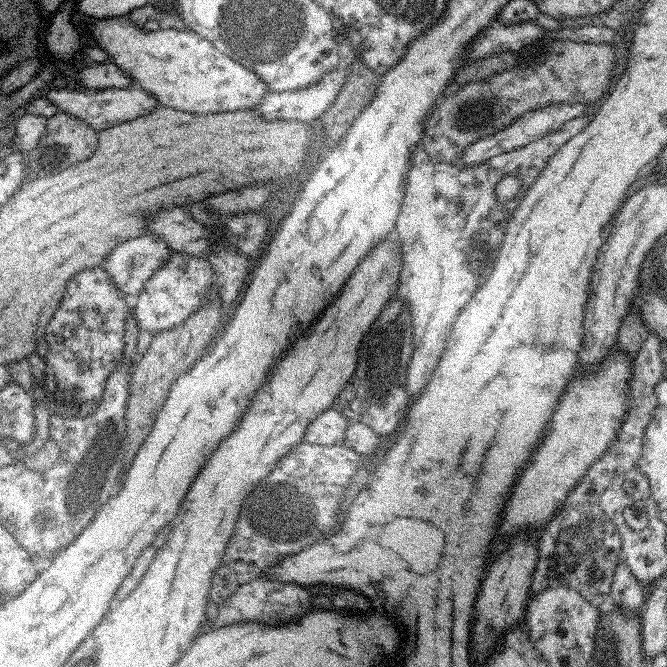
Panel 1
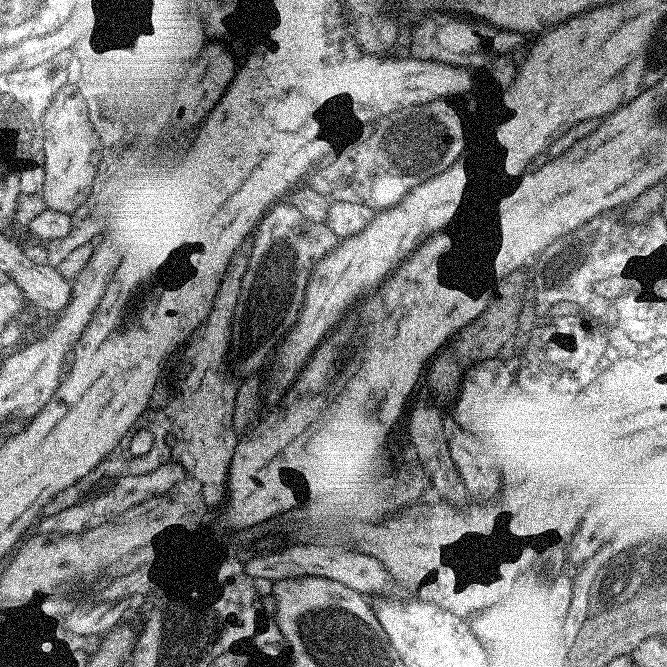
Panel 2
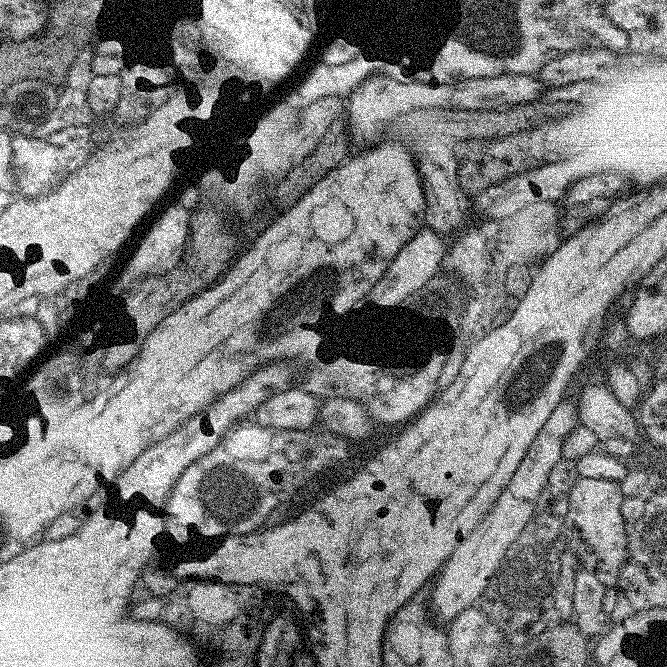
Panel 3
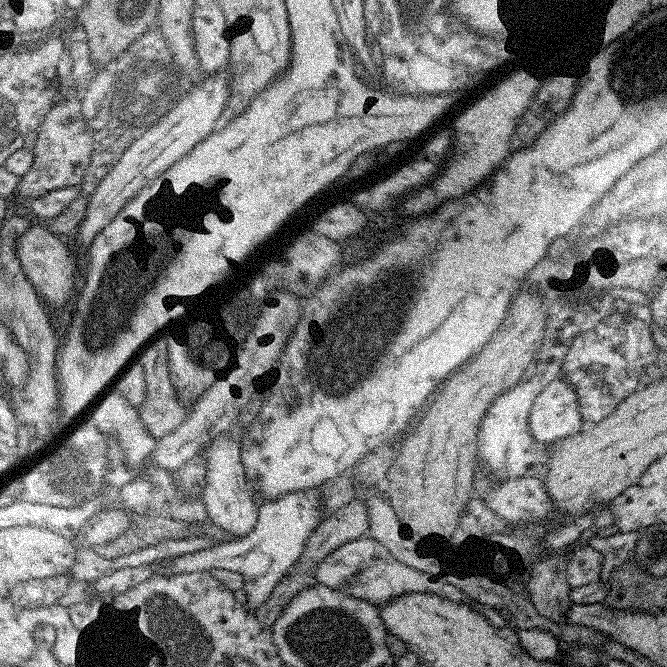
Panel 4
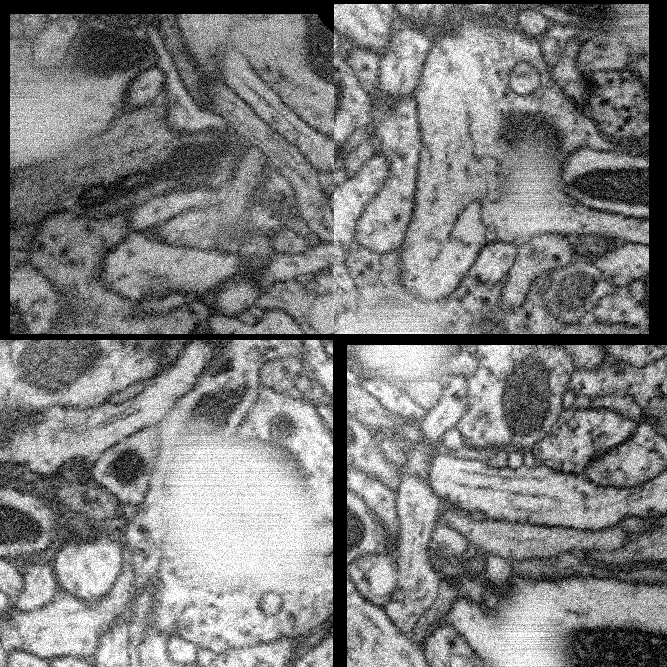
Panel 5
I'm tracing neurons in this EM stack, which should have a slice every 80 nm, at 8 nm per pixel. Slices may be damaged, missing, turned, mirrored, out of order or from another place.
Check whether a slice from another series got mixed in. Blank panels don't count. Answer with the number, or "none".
none

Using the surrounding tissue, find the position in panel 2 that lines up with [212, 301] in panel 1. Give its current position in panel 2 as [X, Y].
[443, 375]

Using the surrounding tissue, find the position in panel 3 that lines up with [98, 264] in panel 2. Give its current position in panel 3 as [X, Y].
[562, 427]

